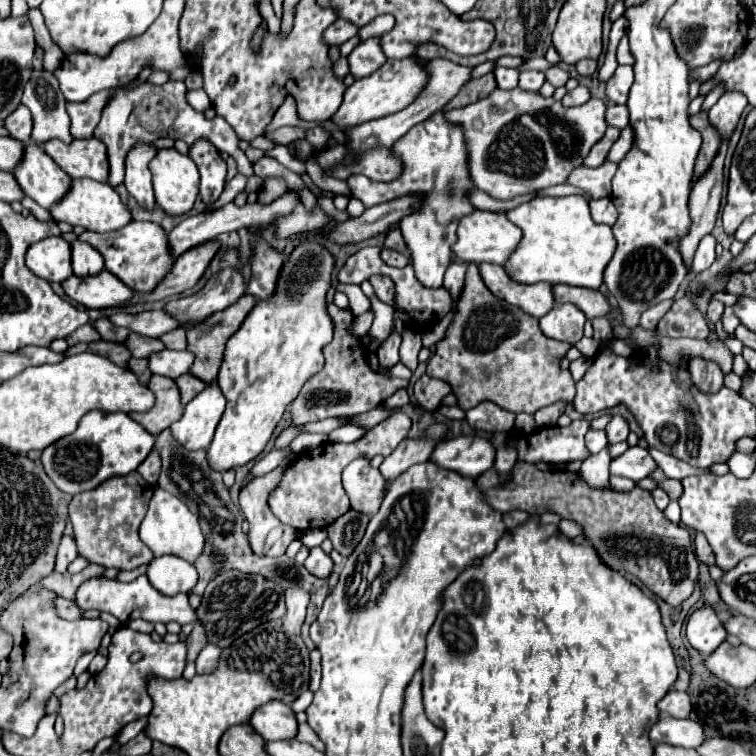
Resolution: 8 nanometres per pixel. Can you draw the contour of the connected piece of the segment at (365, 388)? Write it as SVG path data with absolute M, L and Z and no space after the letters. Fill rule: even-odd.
M329 304L327 312L333 320L335 334L333 334L333 340L323 348L323 356L325 356L323 370L305 382L297 400L293 400L293 404L289 406L291 416L293 416L293 424L297 424L297 426L307 424L307 422L325 420L329 416L355 416L355 414L369 412L375 406L379 406L385 398L393 396L397 390L409 386L411 370L401 362L395 364L393 368L384 369L384 372L383 369L378 368L378 373L384 373L384 375L391 377L391 380L383 380L381 374L369 372L369 366L365 364L365 356L369 354L367 348L363 348L359 338L353 338L347 332L349 320L353 320L351 310L341 310L335 304ZM403 378L407 378L407 380L403 380Z

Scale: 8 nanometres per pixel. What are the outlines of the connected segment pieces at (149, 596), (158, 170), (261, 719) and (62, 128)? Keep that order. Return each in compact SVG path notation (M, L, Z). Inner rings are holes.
M139 576L137 580L123 584L117 580L107 580L107 578L91 578L87 582L81 584L81 588L77 590L77 606L81 610L91 610L97 608L99 612L109 612L113 614L119 622L129 622L135 618L143 618L147 622L161 622L161 624L169 624L169 622L177 622L177 624L195 624L197 622L197 612L191 608L189 604L189 594L181 592L177 596L165 596L161 592L157 592L149 580L145 580L145 576Z
M175 148L159 150L157 156L149 162L149 170L153 174L153 190L157 206L169 216L183 216L191 212L195 198L199 194L199 172L189 156L179 154Z
M267 702L259 706L251 714L249 726L265 740L287 740L297 736L295 714L283 702Z
M33 70L31 78L25 84L21 102L33 114L33 134L31 142L43 144L51 138L71 142L69 116L65 112L65 96L59 90L59 82L53 72Z

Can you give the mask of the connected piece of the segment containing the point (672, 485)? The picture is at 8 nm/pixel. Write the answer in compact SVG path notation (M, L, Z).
M661 470L653 472L653 476L651 476L651 478L659 480L661 488L663 488L663 490L669 494L669 498L671 498L671 500L679 500L679 498L681 498L681 494L683 494L683 486L681 486L681 482L679 482L679 480L665 478L665 474L663 474Z

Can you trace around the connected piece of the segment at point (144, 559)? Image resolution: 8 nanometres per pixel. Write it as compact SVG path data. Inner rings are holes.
M131 472L129 476L107 480L107 484L101 484L101 488L95 488L93 492L73 496L69 502L69 520L73 522L79 556L91 564L117 570L135 570L147 564L153 558L153 552L141 544L137 528L145 518L151 494L153 490L149 484L137 472Z

